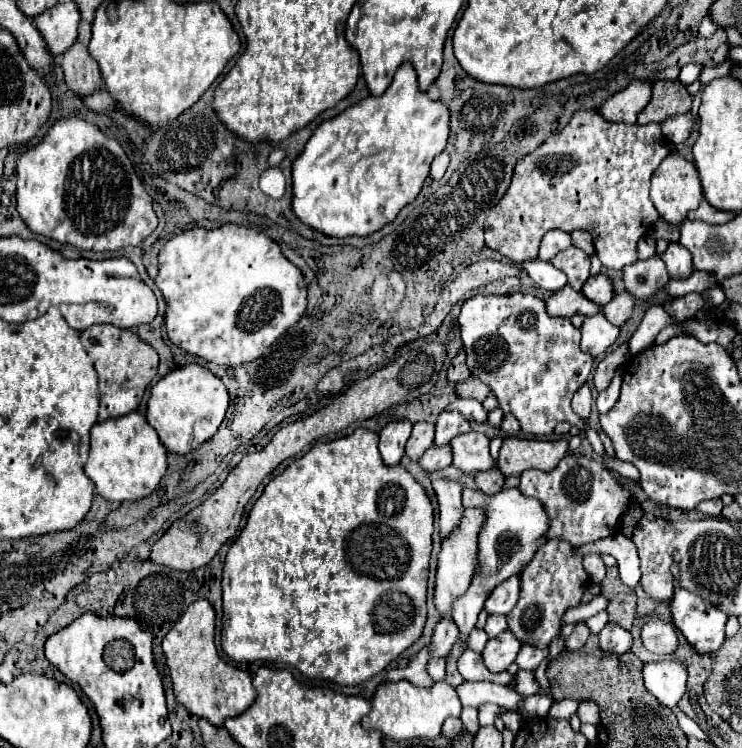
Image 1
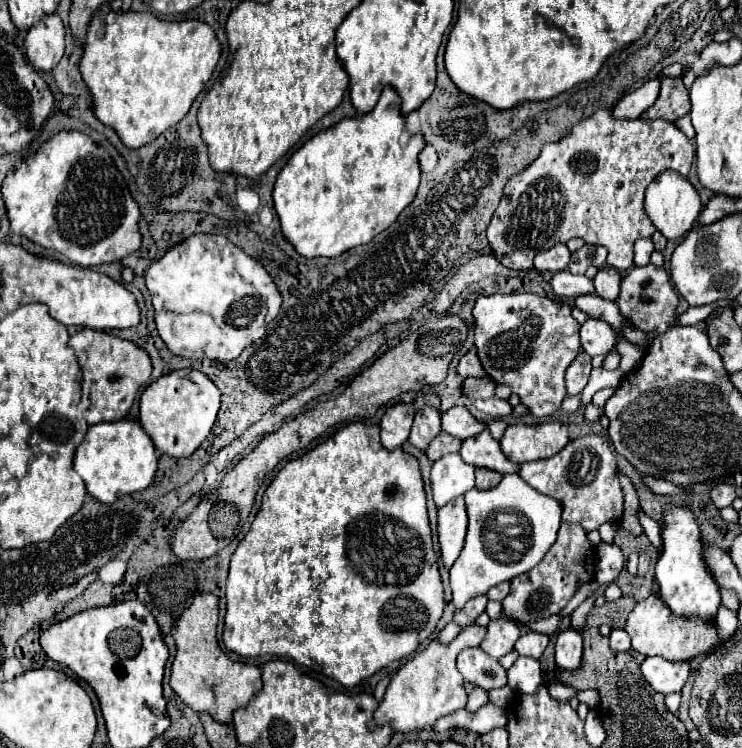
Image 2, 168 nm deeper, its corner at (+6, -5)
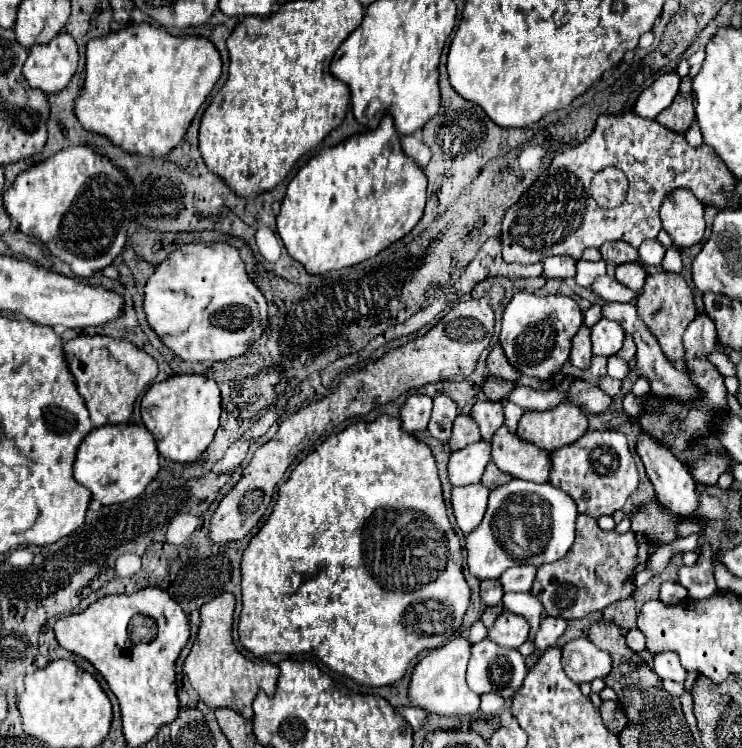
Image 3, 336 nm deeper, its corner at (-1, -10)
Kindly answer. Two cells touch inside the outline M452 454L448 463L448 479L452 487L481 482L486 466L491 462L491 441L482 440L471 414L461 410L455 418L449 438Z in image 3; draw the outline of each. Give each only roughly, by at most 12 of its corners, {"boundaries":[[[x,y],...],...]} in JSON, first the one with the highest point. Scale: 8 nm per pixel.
{"boundaries":[[[471,414],[455,418],[449,446],[452,452],[481,440]],[[491,441],[452,452],[452,487],[481,482],[491,462]]]}

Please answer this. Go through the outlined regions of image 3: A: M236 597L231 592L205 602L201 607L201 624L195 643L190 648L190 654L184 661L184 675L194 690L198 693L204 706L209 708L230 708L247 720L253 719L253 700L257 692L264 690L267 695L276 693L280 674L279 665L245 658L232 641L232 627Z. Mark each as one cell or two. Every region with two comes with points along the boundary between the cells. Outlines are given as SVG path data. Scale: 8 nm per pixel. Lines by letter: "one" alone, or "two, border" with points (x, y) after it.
A: one

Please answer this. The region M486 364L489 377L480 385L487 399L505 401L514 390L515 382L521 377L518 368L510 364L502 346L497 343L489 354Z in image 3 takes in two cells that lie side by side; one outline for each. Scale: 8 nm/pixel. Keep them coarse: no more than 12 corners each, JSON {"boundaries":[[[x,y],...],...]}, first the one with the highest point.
{"boundaries":[[[499,343],[486,360],[489,375],[516,382],[518,368],[510,364]],[[494,375],[480,385],[487,399],[505,401],[515,382]]]}

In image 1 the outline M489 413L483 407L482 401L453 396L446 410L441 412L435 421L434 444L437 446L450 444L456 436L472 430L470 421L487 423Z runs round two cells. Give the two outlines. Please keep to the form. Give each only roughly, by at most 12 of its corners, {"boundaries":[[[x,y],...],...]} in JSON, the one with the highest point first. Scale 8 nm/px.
{"boundaries":[[[456,396],[446,409],[468,420],[487,423],[482,401]],[[447,409],[439,414],[434,444],[450,444],[472,430],[466,416]]]}

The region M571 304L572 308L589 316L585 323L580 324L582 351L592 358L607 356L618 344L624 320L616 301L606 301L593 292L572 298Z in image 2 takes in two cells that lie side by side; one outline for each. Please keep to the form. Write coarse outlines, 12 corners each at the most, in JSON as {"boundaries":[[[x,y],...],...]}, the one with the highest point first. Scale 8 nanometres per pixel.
{"boundaries":[[[593,292],[572,298],[572,308],[609,323],[620,334],[624,318],[616,301]],[[589,318],[580,324],[582,351],[607,356],[618,344],[613,327]]]}

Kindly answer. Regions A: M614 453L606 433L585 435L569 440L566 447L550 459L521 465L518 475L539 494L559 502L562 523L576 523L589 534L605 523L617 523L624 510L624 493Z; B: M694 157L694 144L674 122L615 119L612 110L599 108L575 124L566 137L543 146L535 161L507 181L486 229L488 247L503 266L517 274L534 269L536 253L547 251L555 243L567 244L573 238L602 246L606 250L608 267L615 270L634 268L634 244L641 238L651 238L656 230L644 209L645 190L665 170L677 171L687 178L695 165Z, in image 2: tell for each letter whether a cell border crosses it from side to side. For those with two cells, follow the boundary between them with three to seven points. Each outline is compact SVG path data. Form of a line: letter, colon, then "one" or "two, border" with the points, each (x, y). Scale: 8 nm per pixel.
A: one
B: one

